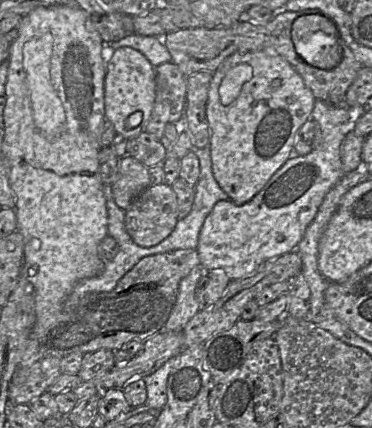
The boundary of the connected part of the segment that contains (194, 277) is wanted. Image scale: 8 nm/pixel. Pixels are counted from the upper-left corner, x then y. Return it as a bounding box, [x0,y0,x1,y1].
[159,264,207,332]

